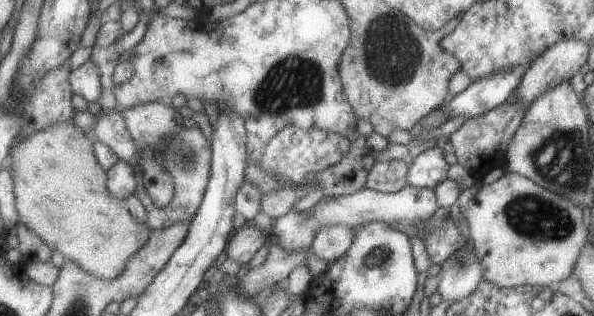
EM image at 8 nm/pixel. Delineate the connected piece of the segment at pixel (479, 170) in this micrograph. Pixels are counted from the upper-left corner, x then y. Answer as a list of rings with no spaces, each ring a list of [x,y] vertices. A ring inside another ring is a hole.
[[[511,98],[480,116],[466,118],[464,123],[454,133],[446,137],[443,142],[456,156],[457,164],[464,168],[471,177],[479,180],[492,168],[504,168],[508,143],[516,129],[521,125],[524,115],[523,105]]]

